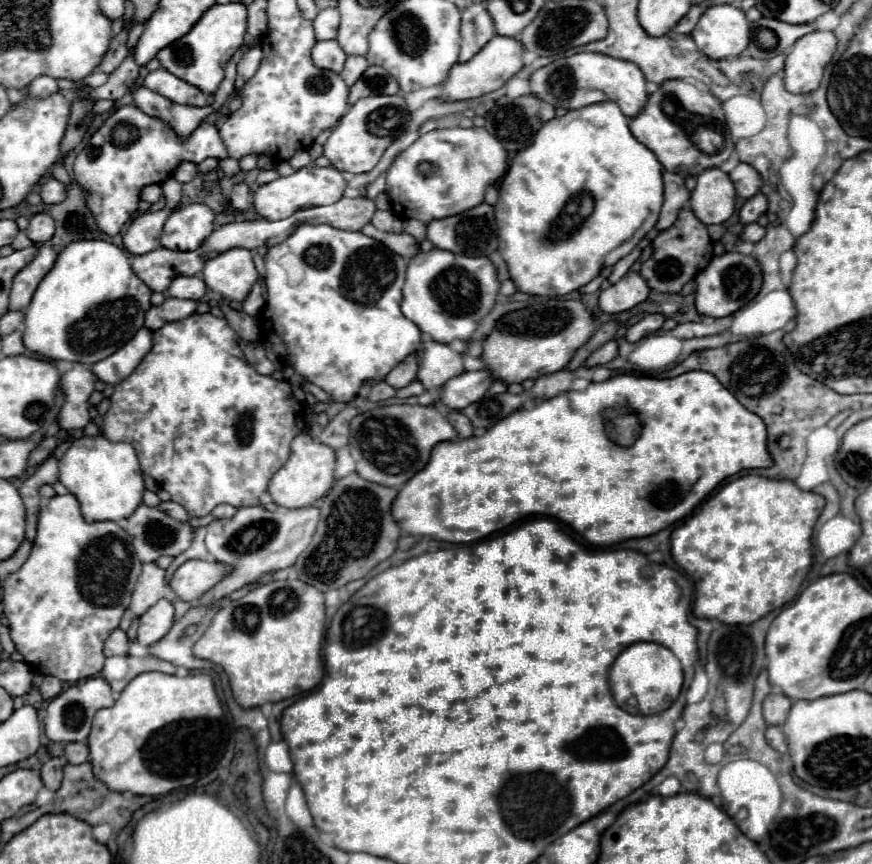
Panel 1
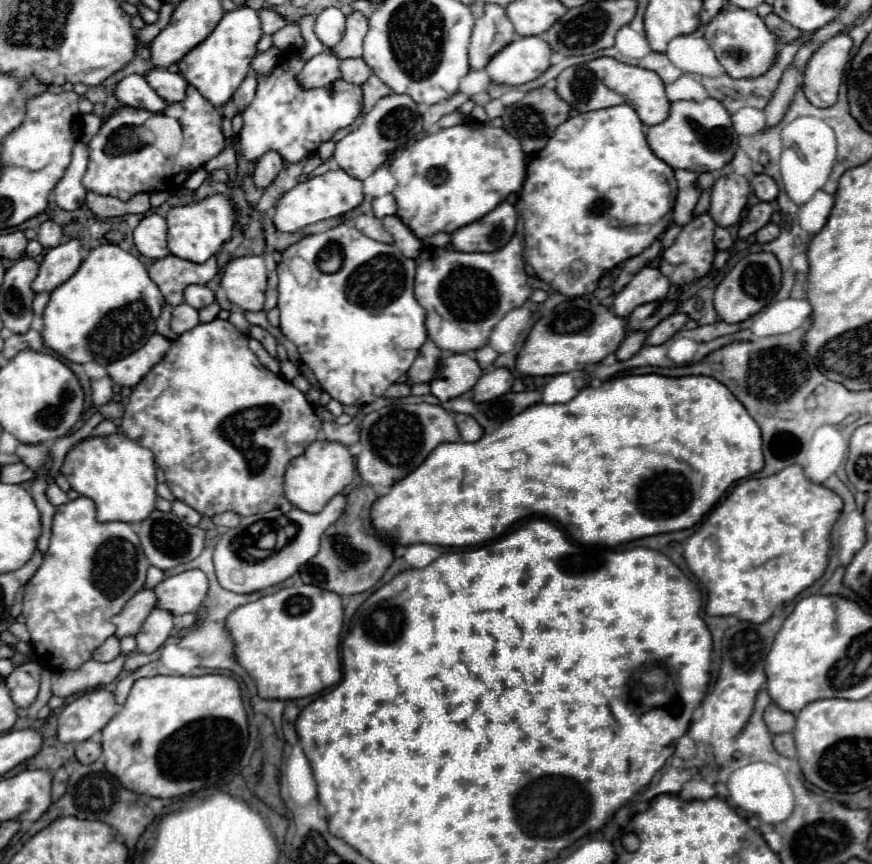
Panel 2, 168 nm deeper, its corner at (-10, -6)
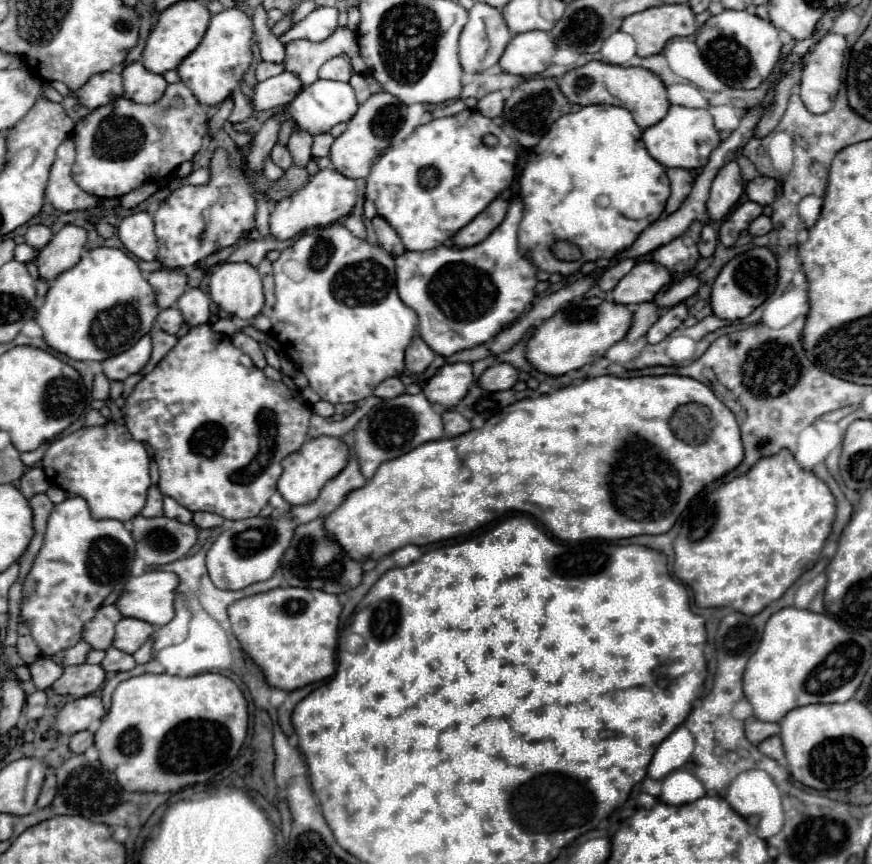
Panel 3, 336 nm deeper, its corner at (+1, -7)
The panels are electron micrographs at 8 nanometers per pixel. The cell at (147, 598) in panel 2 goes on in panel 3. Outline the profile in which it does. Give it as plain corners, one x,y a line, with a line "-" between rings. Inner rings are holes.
103,606
97,610
97,614
85,622
81,640
87,642
93,650
107,650
111,646
113,634
115,634
115,624
123,616
115,606

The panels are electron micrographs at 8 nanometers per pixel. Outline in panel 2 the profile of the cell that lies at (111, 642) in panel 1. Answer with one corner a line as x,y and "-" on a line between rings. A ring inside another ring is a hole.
114,635
106,639
106,643
98,647
98,651
94,651
96,661
114,661
118,655
120,655
120,639

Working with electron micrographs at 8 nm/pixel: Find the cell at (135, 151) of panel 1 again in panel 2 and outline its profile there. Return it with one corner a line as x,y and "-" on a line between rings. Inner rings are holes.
188,85
188,103
178,103
180,107
188,107
188,129
184,129
184,143
178,157
164,157
156,147
142,145
138,139
136,129
146,123
150,111
134,109
134,107
120,107
112,113
108,121
102,123
98,135
90,141
90,163
86,175
82,179
88,191
96,191
100,195
112,195
122,201
130,201
136,193
142,191
176,191
190,173
204,167
210,159
224,151
226,139
220,129
222,115
192,87
-
106,129
110,135
106,135

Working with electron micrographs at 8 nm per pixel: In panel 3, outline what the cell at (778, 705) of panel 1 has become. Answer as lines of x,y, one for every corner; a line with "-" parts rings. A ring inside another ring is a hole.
747,718
745,720
745,736
751,744
759,744
769,736
775,736
779,732
779,724
773,722
761,722
757,718

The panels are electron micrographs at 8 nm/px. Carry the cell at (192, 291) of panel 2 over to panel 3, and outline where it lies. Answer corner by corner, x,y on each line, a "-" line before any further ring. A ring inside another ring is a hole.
193,288
191,292
185,292
177,300
177,310
181,310
189,328
209,322
209,316
211,316
209,306
211,306
209,296
201,288

